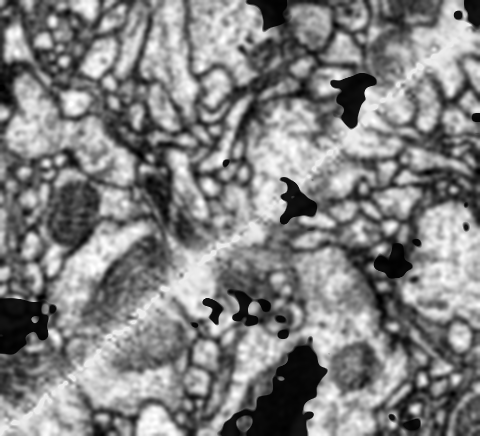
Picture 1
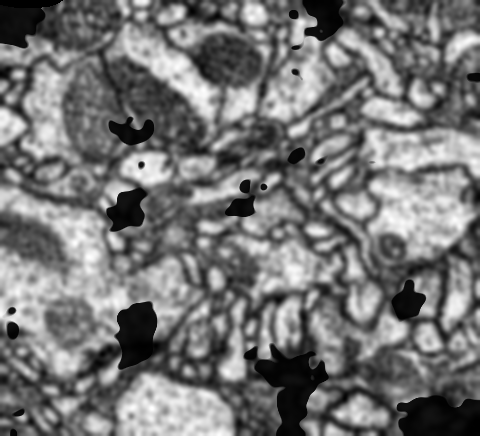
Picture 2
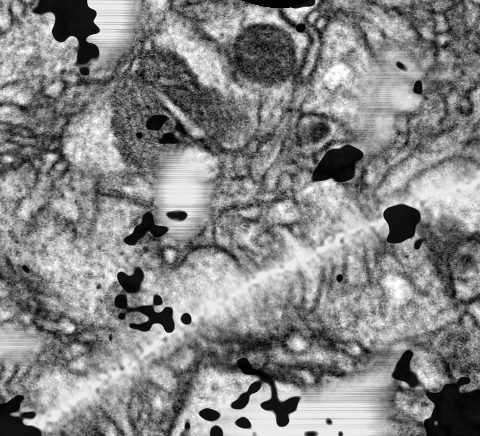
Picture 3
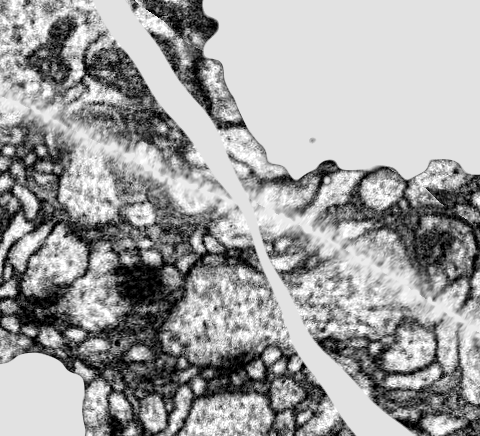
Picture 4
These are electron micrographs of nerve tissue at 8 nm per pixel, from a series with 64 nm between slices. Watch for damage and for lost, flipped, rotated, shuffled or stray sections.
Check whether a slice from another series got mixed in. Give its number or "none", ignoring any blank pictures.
none

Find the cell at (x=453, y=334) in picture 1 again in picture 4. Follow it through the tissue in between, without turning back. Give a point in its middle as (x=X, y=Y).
(x=154, y=416)

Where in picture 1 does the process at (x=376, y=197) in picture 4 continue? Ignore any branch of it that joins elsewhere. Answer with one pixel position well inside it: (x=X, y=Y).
(x=217, y=84)

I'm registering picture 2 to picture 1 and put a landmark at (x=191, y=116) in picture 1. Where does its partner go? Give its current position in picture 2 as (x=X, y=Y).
(x=331, y=176)

